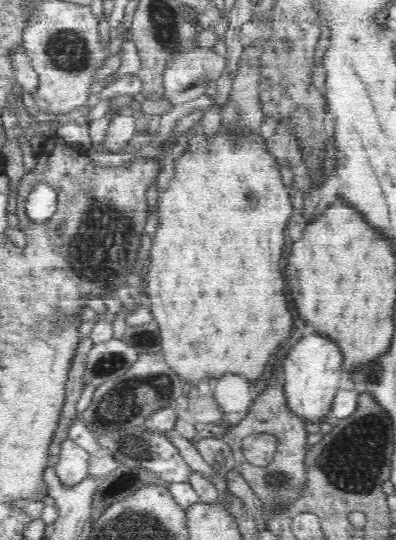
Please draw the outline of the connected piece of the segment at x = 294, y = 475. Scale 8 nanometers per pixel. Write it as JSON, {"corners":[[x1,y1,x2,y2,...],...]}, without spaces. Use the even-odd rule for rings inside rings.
{"corners":[[275,374,269,378,262,394,255,398,245,418,235,427,229,428,225,435,221,435,222,440,232,449,234,470,250,485,265,514,285,512,299,500,301,491,307,487,308,472,303,462,308,453,307,435,305,423,297,419,289,407,286,407,285,390,283,384,275,378],[253,433,268,433,277,438,277,450,265,466,253,466,243,457,242,441]]}

